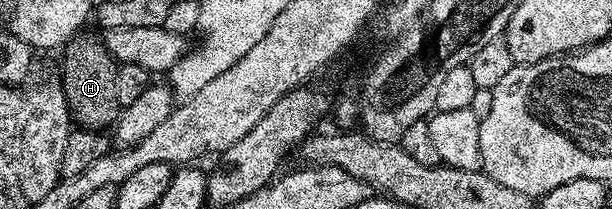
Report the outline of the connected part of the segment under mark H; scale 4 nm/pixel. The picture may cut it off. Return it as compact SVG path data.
M78 33L74 35L64 47L66 56L62 59L62 84L60 90L66 97L66 105L72 116L73 122L83 131L101 131L113 128L118 122L120 108L116 101L116 77L119 64L113 55L106 50L101 38L93 39L90 35Z

